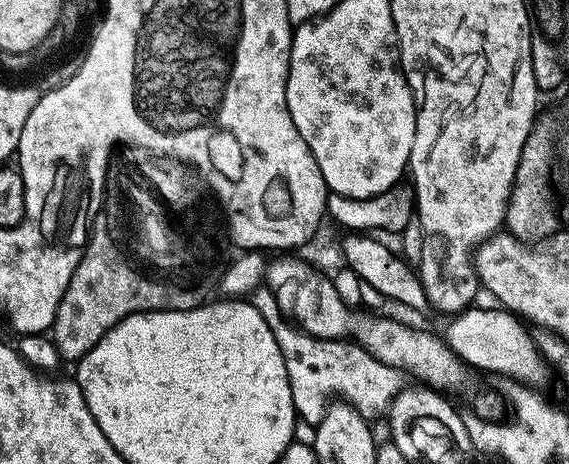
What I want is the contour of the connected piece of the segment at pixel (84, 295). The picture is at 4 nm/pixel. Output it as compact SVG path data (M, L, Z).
M96 228L91 231L84 255L66 288L56 313L50 337L56 344L56 351L61 359L79 360L89 354L107 330L113 330L123 318L132 314L141 314L151 310L166 312L186 312L201 305L198 295L174 291L167 287L152 285L143 278L137 277L128 266L117 257L116 250L109 245L105 233Z

